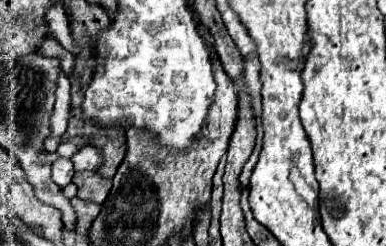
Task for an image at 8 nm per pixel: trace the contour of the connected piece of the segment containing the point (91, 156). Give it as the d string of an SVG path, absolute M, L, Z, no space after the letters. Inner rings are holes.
M81 147L73 157L71 157L73 165L75 165L75 171L95 171L101 163L101 155L95 147Z

